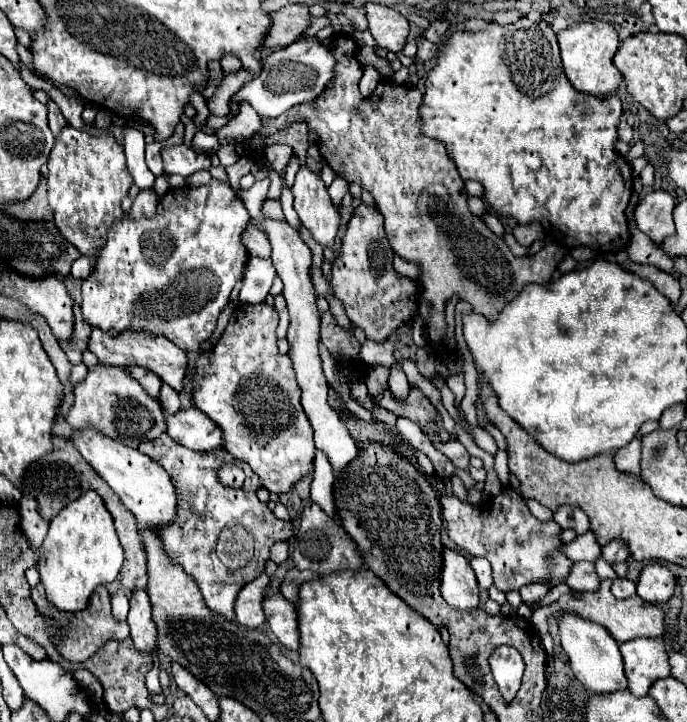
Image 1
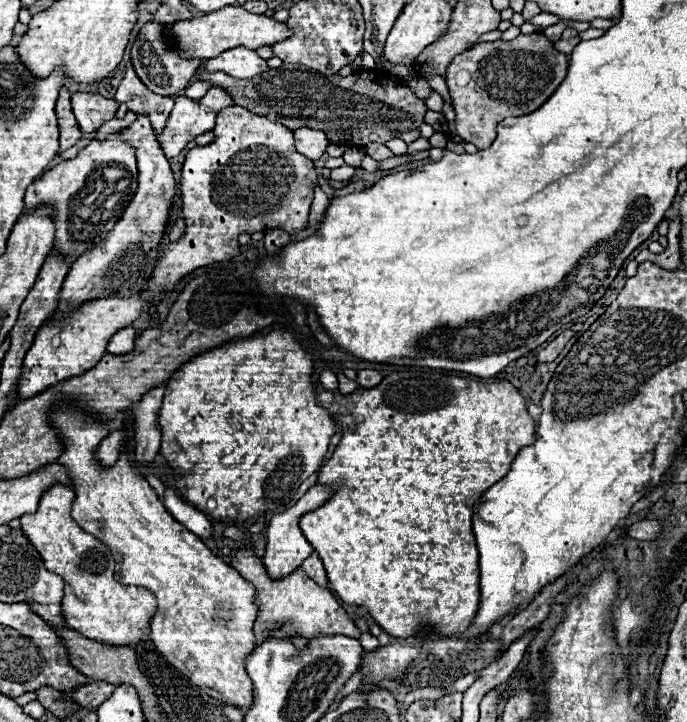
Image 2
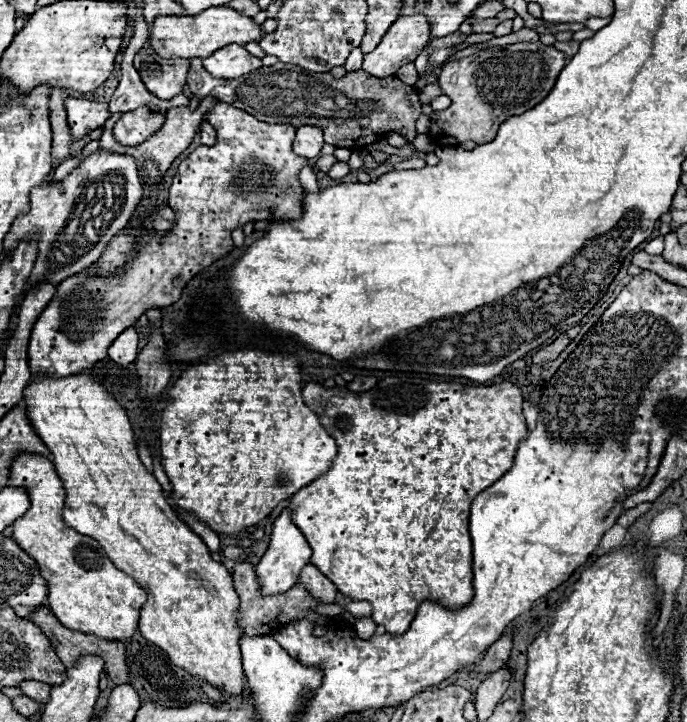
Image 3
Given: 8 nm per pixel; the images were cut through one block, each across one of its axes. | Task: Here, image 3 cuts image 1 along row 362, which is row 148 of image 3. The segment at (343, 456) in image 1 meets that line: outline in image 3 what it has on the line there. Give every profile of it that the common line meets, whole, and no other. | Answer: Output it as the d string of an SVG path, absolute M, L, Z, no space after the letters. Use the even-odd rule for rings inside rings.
M302 126L296 132L294 140L294 152L304 158L316 158L320 154L320 148L324 146L324 136L322 130L316 126Z

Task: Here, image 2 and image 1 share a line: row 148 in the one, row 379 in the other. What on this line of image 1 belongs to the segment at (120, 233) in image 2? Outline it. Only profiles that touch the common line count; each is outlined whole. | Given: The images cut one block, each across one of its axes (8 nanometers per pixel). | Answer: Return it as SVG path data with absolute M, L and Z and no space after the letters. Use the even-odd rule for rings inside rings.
M130 366L128 368L130 374L142 384L142 388L154 398L160 402L160 388L162 388L162 378L154 372L150 372L148 368L138 368L138 366Z

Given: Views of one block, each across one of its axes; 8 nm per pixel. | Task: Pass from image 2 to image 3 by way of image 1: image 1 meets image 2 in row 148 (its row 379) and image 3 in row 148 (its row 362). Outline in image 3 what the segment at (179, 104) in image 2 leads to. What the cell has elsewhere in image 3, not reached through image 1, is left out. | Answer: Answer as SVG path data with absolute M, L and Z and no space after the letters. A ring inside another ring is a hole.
M206 96L206 100L202 100L200 102L200 106L196 108L196 110L190 110L188 106L178 106L178 108L172 108L170 110L170 116L166 114L166 120L164 120L164 126L154 134L154 136L150 136L150 140L146 140L142 146L138 146L138 148L128 148L128 146L122 146L122 144L118 144L116 140L114 140L114 136L112 136L112 132L110 132L110 126L104 126L104 132L102 132L102 136L100 136L100 148L104 148L104 150L108 150L108 152L120 152L120 154L130 154L130 156L134 156L134 160L136 160L136 164L138 164L138 168L142 168L142 164L144 164L144 160L150 160L150 162L156 162L158 164L158 168L160 168L160 172L164 174L168 168L170 168L170 164L190 146L190 142L192 142L192 138L194 138L194 134L200 130L200 126L202 126L202 122L206 120L206 112L210 112L214 106L216 106L218 102L212 98L212 96Z

